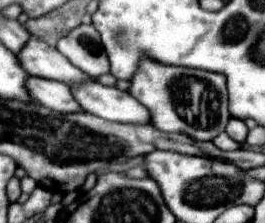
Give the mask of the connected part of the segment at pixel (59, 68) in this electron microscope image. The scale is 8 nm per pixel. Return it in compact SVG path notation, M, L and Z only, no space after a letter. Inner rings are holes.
M34 34L26 42L26 46L16 54L16 58L28 76L58 80L66 84L88 80L88 76L84 72L78 72L78 68L74 68L56 48L48 46Z

